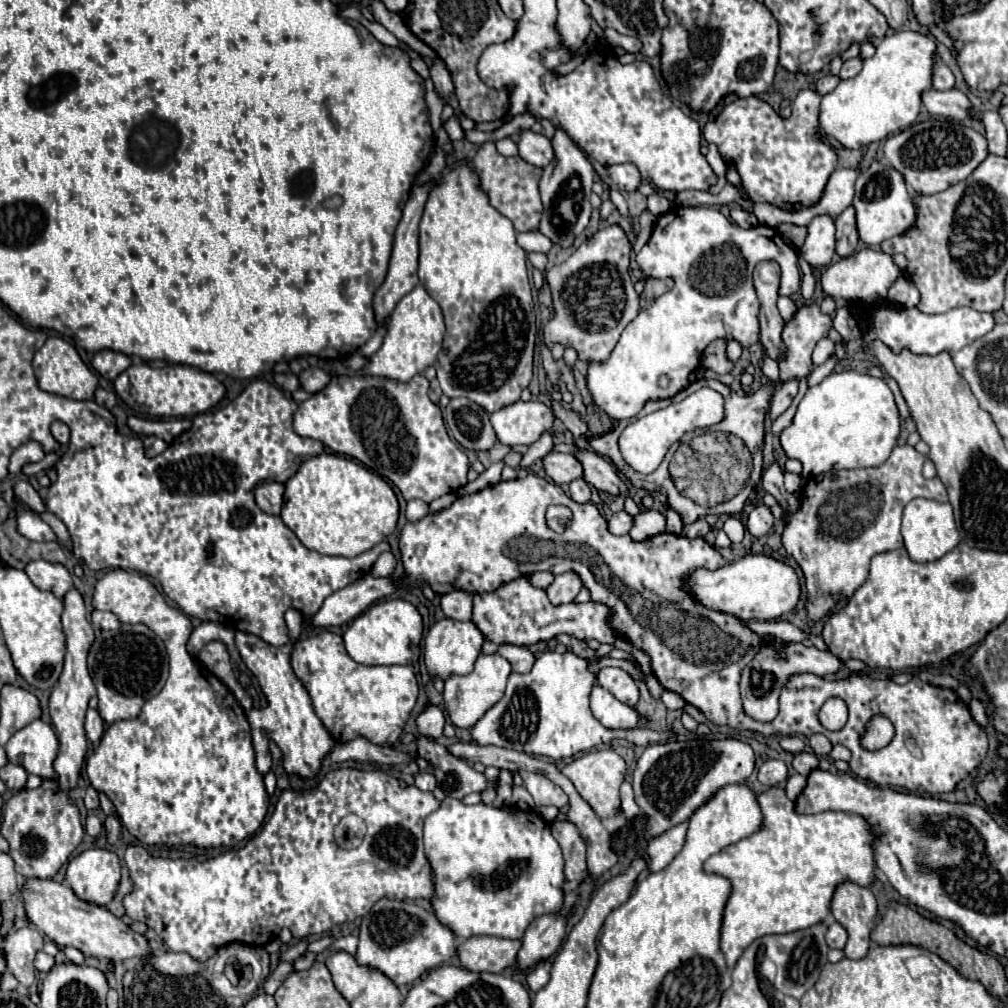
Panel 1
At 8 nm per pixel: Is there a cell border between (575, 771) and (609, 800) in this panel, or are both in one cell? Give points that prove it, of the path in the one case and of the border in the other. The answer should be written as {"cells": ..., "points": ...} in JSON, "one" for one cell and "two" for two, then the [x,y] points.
{"cells":"one","points":[[593,786]]}

